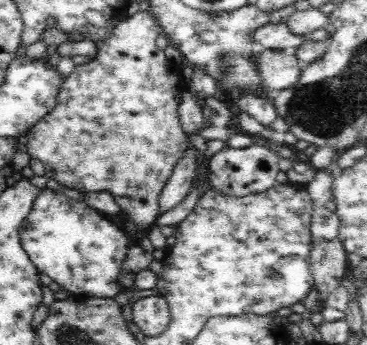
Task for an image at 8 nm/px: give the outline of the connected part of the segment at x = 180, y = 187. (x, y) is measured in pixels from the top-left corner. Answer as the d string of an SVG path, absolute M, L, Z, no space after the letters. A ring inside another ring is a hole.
M190 147L175 164L170 178L159 197L159 214L166 213L182 202L190 193L198 168L198 150Z

